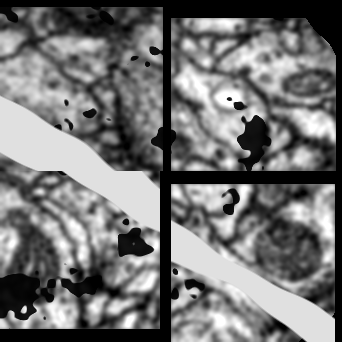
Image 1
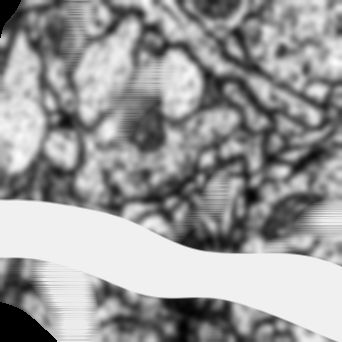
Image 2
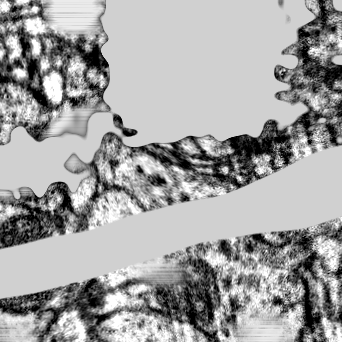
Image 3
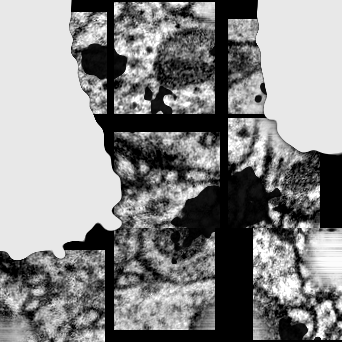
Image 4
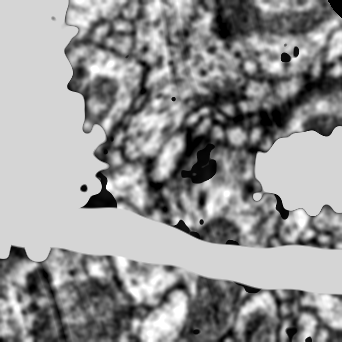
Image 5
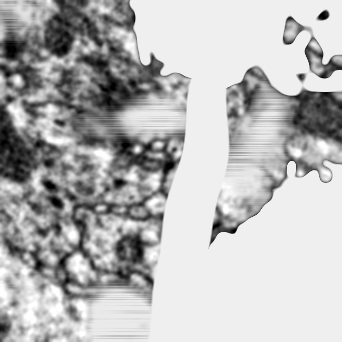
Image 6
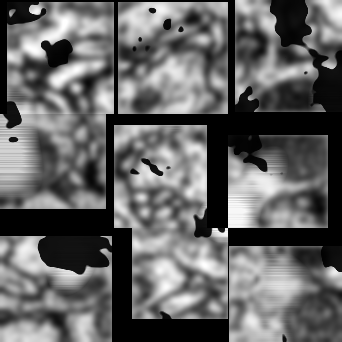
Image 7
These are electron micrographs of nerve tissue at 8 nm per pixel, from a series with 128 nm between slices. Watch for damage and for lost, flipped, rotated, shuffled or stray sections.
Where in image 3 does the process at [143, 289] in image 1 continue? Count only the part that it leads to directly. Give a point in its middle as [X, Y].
[75, 85]

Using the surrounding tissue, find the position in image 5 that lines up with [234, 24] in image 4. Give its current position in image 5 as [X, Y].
[228, 341]

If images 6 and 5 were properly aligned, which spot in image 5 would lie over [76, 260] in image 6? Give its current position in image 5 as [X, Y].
[120, 48]

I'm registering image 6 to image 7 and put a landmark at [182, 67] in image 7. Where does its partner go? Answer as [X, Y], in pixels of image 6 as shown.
[100, 257]

